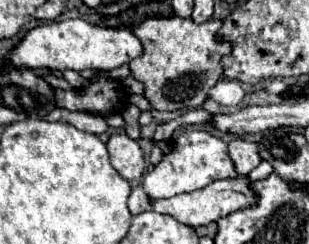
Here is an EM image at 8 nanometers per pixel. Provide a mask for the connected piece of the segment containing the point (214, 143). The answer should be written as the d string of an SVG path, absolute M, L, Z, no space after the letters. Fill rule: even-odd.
M186 130L174 140L170 154L166 154L162 162L154 166L150 174L144 176L142 188L152 200L156 200L156 198L170 198L184 192L194 192L218 178L234 178L234 176L238 176L238 172L234 170L234 164L228 156L228 148L220 138L204 130Z

